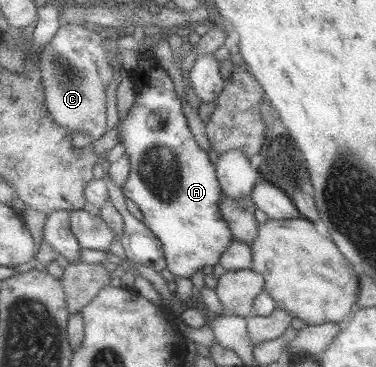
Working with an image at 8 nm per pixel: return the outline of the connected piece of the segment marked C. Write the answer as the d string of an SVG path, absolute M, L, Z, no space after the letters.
M83 24L62 25L57 34L39 53L38 79L44 79L46 101L53 118L76 135L78 131L94 137L104 137L108 129L108 89L114 81L113 62L108 60L108 49L103 33Z

